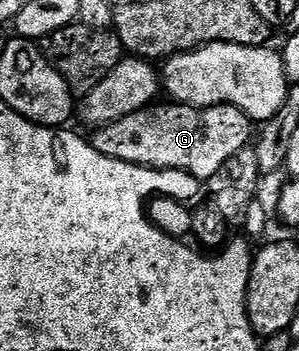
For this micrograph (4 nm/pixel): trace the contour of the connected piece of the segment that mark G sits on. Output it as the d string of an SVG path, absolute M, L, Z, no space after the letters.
M177 102L155 103L141 108L111 124L103 124L92 136L92 143L100 154L120 162L132 162L145 168L180 170L205 182L252 140L252 121L230 104L217 104L211 108L194 108L191 104Z

